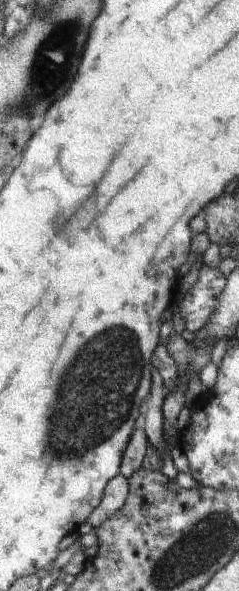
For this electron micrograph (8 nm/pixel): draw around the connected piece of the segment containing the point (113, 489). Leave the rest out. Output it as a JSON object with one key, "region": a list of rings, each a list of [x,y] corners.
{"region":[[[118,473],[105,486],[100,504],[90,513],[88,524],[92,524],[94,528],[99,527],[106,519],[123,508],[128,498],[130,483],[128,479]]]}

